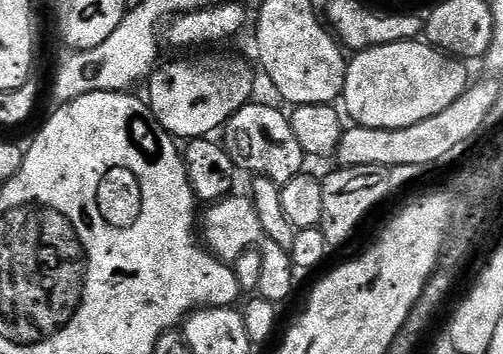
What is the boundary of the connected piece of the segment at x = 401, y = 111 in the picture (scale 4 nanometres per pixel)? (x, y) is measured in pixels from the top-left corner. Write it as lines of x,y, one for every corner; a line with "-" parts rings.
426,41
393,43
359,51
349,60
341,102
355,124
372,129
404,129
452,105
465,93
465,62

